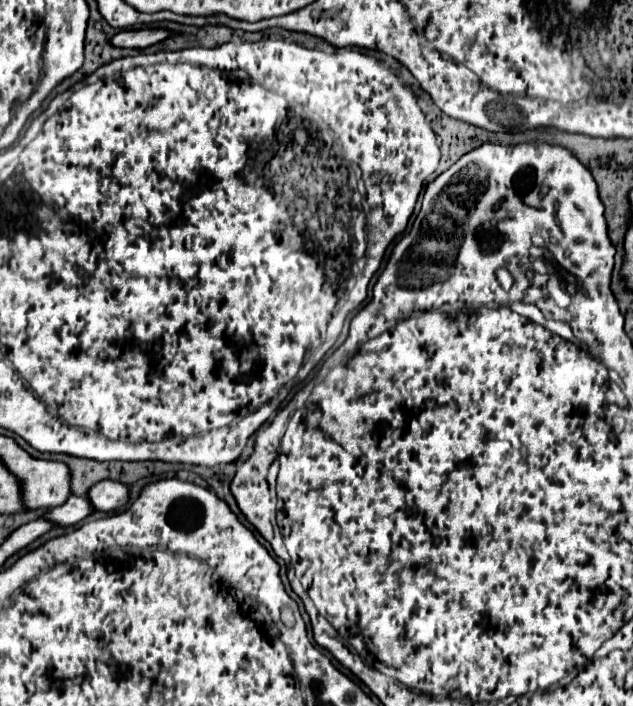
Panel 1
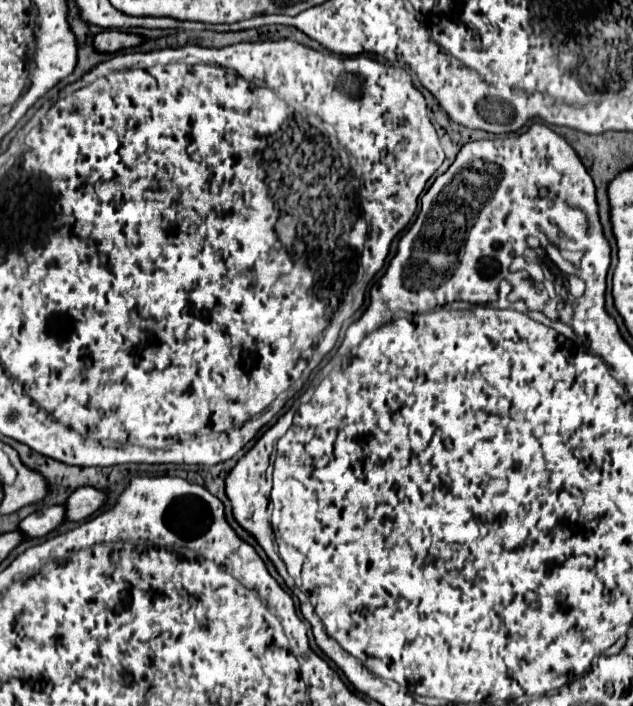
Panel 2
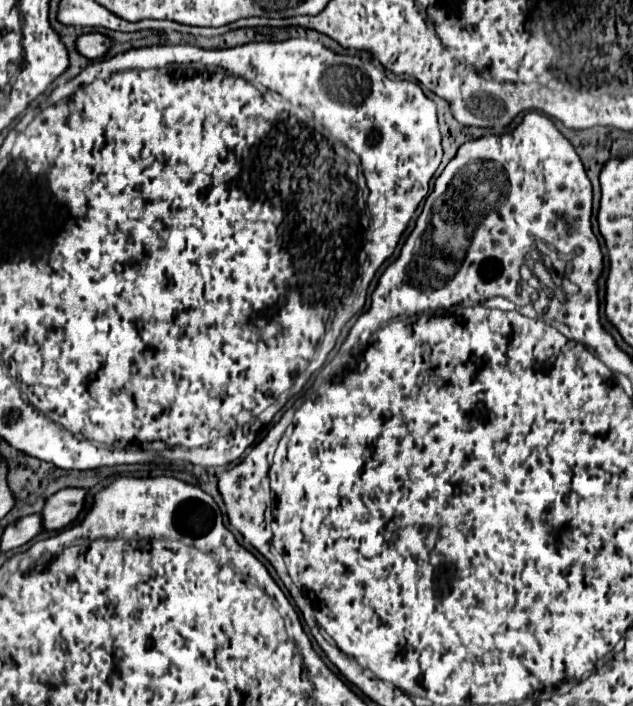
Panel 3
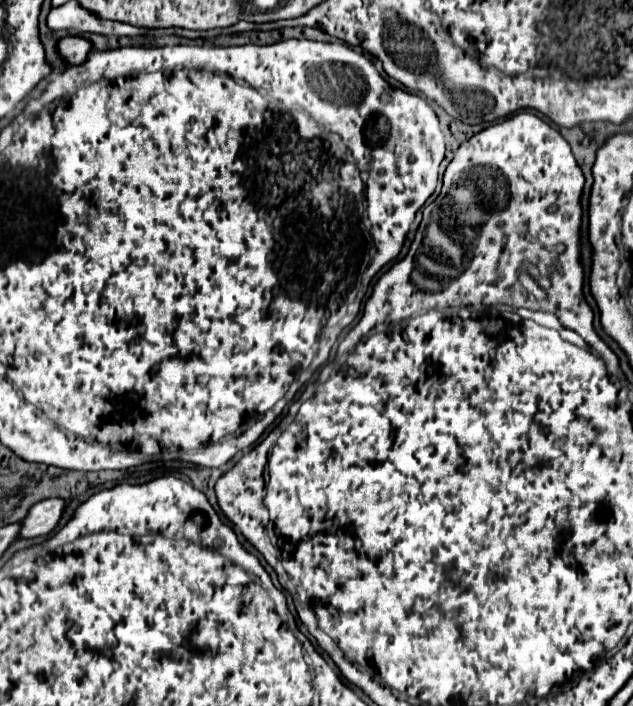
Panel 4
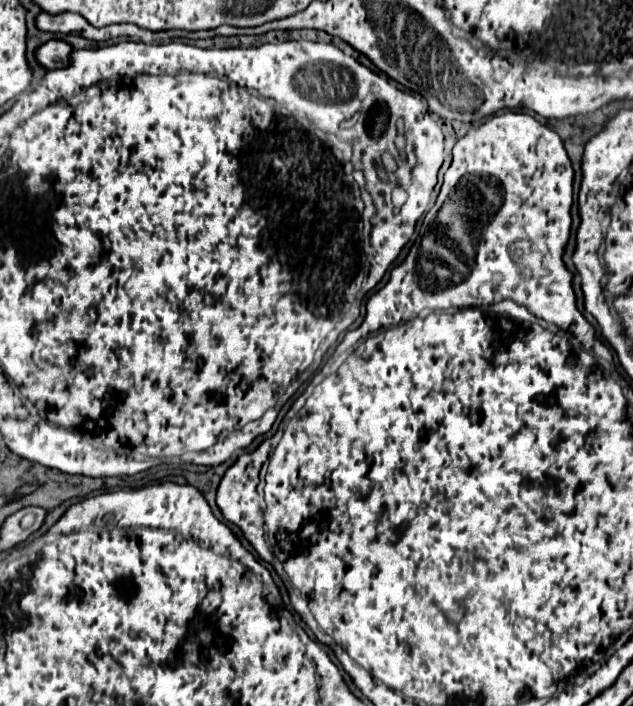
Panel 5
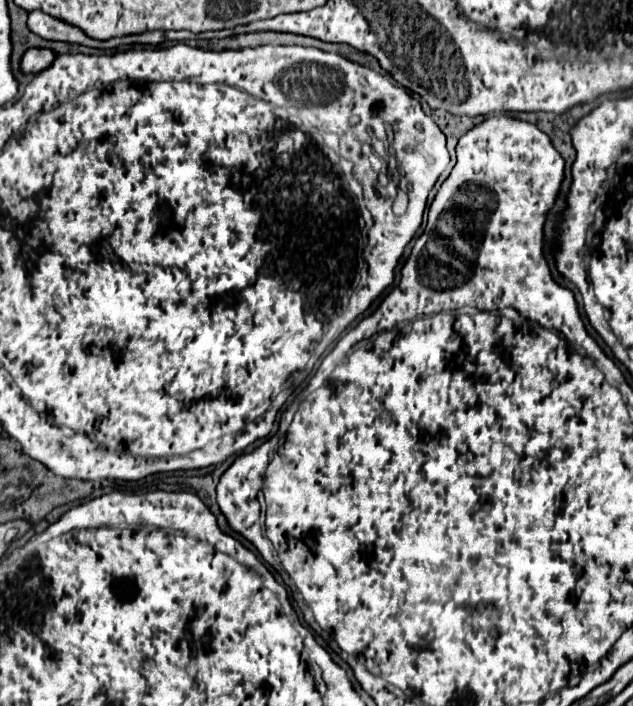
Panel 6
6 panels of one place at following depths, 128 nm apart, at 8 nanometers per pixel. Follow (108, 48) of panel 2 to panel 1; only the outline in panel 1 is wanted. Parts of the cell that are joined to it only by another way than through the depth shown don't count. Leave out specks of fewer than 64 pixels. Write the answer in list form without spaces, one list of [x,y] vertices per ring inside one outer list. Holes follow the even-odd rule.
[[[142,28],[142,30],[122,30],[110,38],[110,44],[116,48],[148,48],[168,36],[168,30],[162,28]]]

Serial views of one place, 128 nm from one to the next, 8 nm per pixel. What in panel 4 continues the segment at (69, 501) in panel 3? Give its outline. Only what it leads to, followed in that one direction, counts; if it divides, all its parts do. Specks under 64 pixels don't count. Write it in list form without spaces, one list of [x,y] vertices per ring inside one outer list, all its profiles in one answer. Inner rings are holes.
[[[48,498],[48,500],[34,504],[28,510],[28,516],[20,522],[18,538],[48,536],[56,528],[56,524],[64,512],[64,506],[66,504],[60,498]]]

